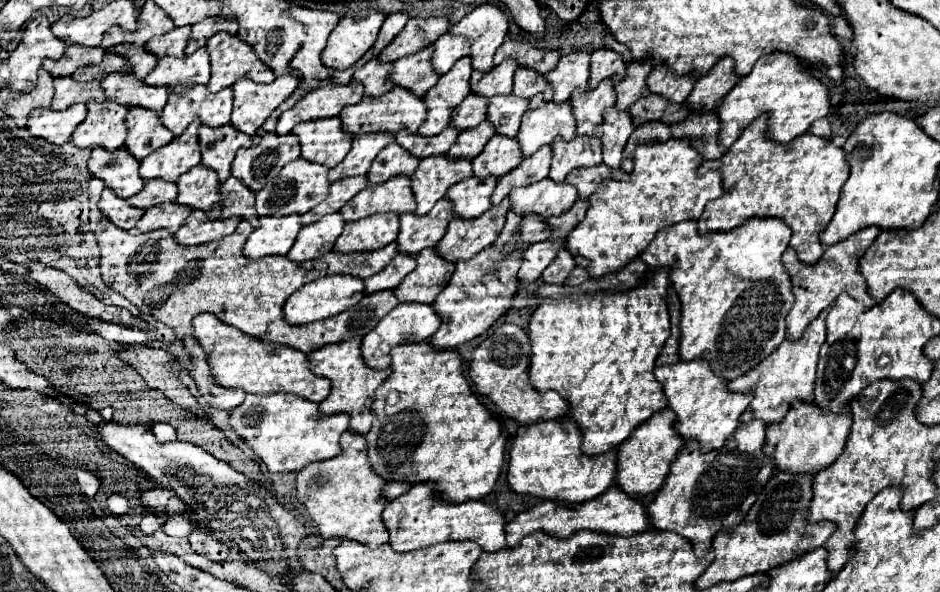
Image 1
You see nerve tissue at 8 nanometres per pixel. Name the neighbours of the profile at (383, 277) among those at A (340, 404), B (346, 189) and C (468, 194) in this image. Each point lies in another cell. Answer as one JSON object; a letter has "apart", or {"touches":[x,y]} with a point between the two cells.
{"A":"apart","B":"apart","C":"apart"}

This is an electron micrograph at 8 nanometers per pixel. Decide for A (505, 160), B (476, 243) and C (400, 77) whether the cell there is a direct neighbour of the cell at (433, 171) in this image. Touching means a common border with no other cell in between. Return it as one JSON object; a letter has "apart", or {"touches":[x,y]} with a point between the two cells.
{"A":{"touches":[471,168]},"B":"apart","C":"apart"}

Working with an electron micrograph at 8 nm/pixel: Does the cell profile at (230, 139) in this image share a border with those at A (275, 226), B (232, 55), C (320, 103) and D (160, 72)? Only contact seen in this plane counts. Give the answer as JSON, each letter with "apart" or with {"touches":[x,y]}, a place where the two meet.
{"A":"apart","B":"apart","C":"apart","D":"apart"}

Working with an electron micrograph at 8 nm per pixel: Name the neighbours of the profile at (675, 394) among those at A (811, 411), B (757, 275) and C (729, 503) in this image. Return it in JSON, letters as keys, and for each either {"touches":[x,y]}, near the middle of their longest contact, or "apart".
{"A":"apart","B":{"touches":[709,367]},"C":{"touches":[714,449]}}

